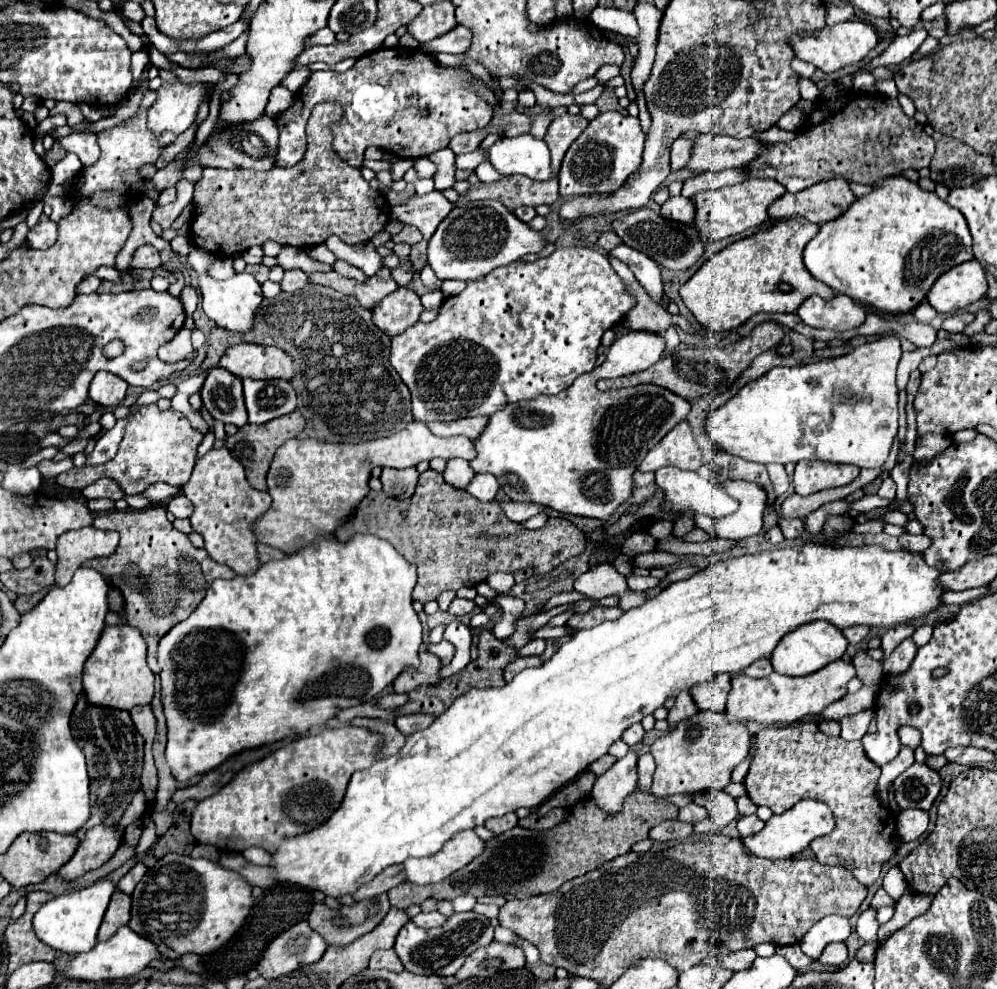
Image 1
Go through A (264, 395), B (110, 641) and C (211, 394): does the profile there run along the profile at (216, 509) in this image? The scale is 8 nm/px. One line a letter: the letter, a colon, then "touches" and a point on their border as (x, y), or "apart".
A: apart
B: apart
C: apart

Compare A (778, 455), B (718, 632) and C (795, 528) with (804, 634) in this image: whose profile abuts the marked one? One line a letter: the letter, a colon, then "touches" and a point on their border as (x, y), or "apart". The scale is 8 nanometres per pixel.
A: apart
B: touches (804, 624)
C: apart

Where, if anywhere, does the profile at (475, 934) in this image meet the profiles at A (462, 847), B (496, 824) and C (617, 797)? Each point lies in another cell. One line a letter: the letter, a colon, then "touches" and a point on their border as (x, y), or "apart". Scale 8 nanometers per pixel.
A: apart
B: apart
C: apart

